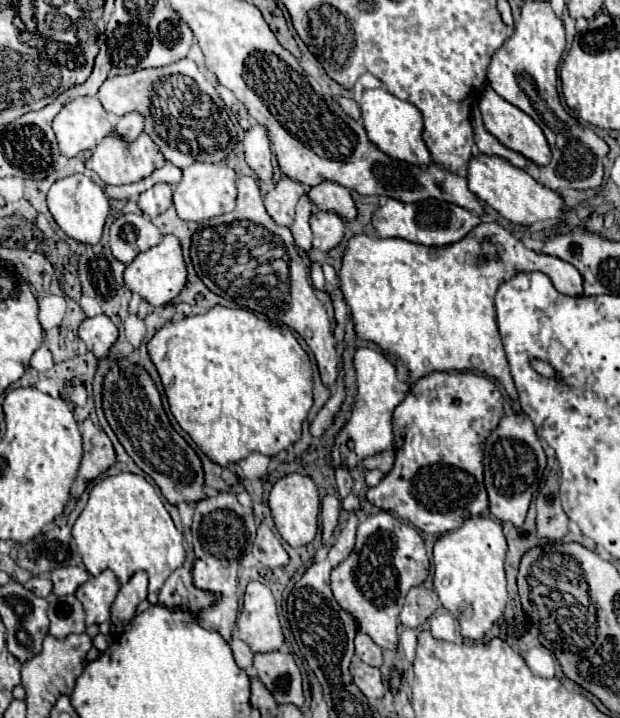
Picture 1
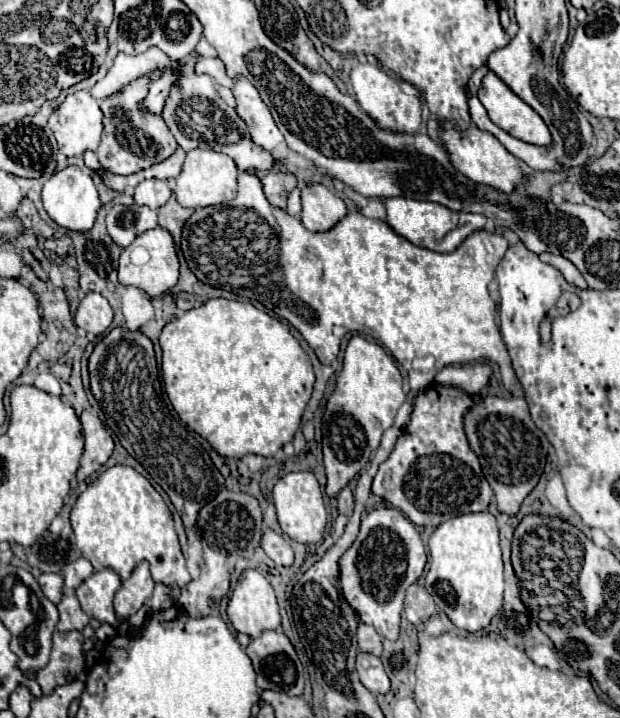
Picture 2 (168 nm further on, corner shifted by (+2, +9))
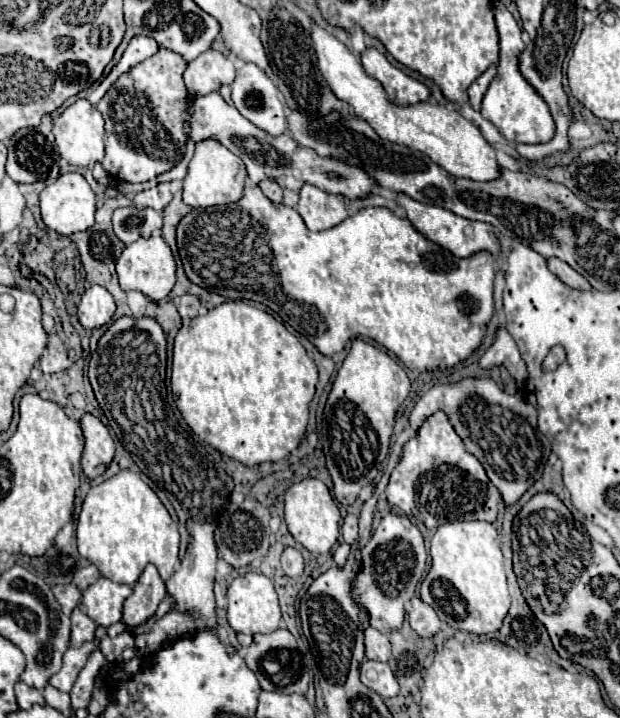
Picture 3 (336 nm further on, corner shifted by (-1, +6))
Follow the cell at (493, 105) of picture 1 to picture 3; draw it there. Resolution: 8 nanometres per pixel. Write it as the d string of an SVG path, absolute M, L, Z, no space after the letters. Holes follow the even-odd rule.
M498 1L494 3L494 15L496 15L496 27L500 35L500 63L498 73L494 81L490 83L484 99L482 99L482 115L496 125L496 129L504 135L510 143L548 143L554 133L554 121L552 115L542 101L542 97L528 85L528 81L518 71L518 53L524 49L524 43L520 39L520 27L512 13Z

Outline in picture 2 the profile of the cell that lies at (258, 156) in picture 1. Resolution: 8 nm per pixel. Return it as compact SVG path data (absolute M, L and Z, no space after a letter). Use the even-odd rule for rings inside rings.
M237 76L233 82L235 82L233 96L237 100L237 108L235 108L237 114L247 122L253 140L265 146L267 150L273 150L277 144L283 142L283 136L275 126L269 108L261 100L257 88L245 76Z

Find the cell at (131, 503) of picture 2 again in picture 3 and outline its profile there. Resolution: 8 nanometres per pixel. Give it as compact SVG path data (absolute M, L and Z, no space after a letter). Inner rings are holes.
M122 469L120 473L116 473L114 477L106 479L104 483L100 483L96 487L90 487L90 491L88 491L88 495L86 495L84 503L82 503L76 537L80 555L84 559L88 559L90 563L94 563L98 567L98 571L106 579L112 579L116 583L134 585L148 563L156 565L160 577L164 581L168 581L170 575L180 565L180 534L176 523L172 521L168 509L162 505L158 495L140 479L138 473L128 471L128 469Z

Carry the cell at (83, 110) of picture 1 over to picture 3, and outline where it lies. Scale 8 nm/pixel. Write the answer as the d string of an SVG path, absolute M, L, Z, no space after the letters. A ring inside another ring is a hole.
M78 99L70 107L62 111L62 115L54 121L54 137L58 145L58 153L70 165L78 167L92 167L96 161L104 157L104 119L96 105L88 99Z

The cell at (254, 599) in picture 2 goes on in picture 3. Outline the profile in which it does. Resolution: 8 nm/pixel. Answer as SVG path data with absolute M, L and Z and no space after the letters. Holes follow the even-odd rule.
M246 573L232 581L228 587L228 623L236 633L272 633L280 627L282 615L278 607L278 597L274 591L274 583L262 573Z

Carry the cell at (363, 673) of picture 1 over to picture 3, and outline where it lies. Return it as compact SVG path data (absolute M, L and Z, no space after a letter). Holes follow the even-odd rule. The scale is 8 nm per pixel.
M364 661L360 667L360 681L380 697L394 697L398 693L398 681L388 663Z

